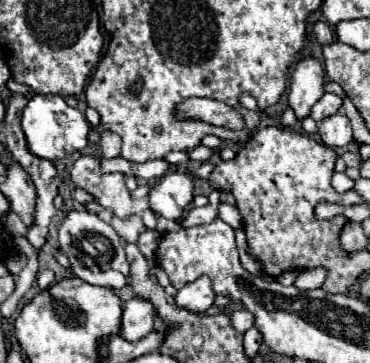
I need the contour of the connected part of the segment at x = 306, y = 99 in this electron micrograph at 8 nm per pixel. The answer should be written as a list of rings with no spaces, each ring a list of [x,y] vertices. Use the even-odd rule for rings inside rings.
[[[304,57],[290,79],[288,103],[298,119],[310,115],[312,105],[324,95],[324,65],[314,57]]]

